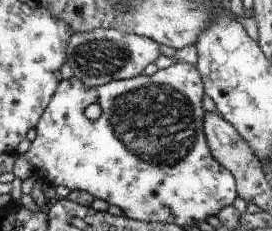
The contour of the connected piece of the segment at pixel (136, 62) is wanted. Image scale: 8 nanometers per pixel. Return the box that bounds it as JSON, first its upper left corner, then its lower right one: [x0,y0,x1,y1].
[66,28,161,88]

